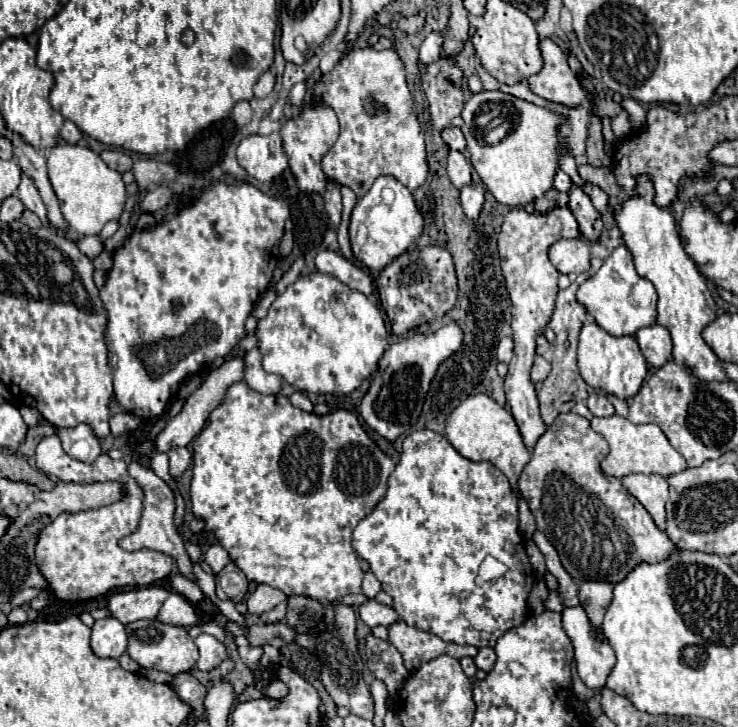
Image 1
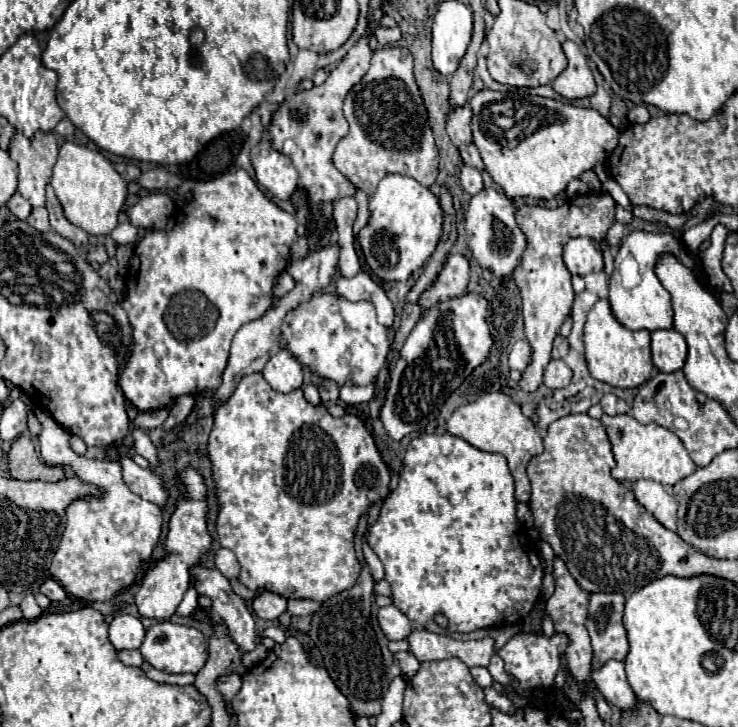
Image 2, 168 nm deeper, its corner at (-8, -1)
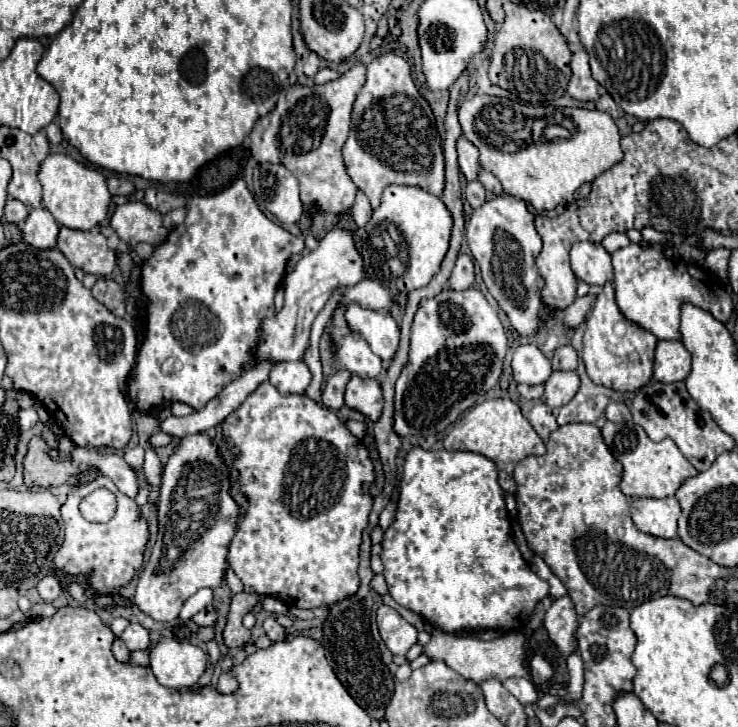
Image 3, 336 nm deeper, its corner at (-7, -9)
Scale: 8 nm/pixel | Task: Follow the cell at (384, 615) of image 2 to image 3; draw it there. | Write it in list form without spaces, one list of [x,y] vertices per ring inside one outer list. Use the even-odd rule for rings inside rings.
[[[381,605],[377,611],[377,627],[393,655],[405,655],[417,643],[417,629],[387,605]]]

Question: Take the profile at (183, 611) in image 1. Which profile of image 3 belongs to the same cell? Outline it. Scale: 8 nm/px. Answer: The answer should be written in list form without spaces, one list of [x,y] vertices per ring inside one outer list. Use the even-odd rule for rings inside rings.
[[[199,589],[195,595],[185,599],[179,617],[181,619],[191,619],[195,613],[199,613],[201,609],[205,609],[211,603],[213,603],[213,589]]]

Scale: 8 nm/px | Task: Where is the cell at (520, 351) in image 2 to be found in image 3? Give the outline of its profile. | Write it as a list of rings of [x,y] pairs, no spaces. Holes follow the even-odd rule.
[[[531,343],[519,345],[513,353],[513,377],[517,383],[527,383],[527,385],[543,385],[553,369],[551,361]]]

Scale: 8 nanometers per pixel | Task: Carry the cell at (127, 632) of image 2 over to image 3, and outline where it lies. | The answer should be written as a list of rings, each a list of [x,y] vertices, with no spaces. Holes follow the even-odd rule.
[[[131,623],[131,625],[121,633],[121,639],[125,641],[125,645],[127,645],[129,651],[137,651],[137,649],[147,651],[149,645],[151,645],[149,631],[147,631],[143,625],[139,625],[139,623]]]

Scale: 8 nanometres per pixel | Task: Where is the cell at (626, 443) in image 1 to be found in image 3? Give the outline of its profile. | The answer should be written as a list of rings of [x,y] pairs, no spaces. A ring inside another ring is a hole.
[[[607,421],[603,427],[603,441],[613,457],[623,465],[623,481],[621,491],[627,497],[651,497],[651,499],[665,499],[675,495],[675,491],[699,471],[683,457],[677,445],[671,439],[663,439],[659,443],[651,441],[643,427],[635,425],[633,421],[627,423],[611,423]]]

